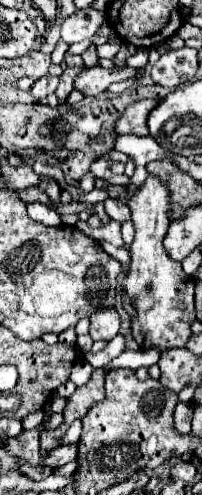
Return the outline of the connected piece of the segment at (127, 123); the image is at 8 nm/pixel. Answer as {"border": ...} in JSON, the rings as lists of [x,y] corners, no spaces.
{"border":[[[140,100],[134,102],[132,106],[128,106],[124,110],[124,114],[118,118],[116,122],[116,134],[136,134],[136,136],[146,136],[148,128],[146,128],[146,118],[150,114],[150,110],[158,104],[158,100]]]}

